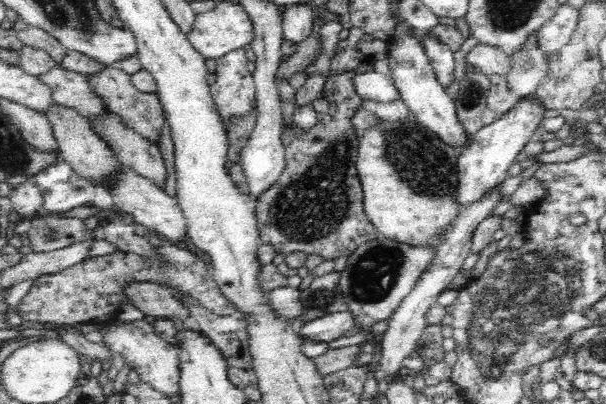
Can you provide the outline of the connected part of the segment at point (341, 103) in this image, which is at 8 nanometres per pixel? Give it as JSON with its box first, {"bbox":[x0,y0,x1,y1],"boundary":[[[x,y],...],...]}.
{"bbox":[252,28,378,261],"boundary":[[[349,28],[350,33],[345,40],[339,40],[334,46],[330,58],[330,70],[325,81],[322,97],[329,102],[327,114],[323,113],[318,124],[308,132],[297,129],[285,129],[282,144],[286,153],[286,166],[279,180],[257,196],[257,202],[252,204],[255,212],[260,242],[271,244],[277,254],[289,255],[295,252],[305,252],[307,255],[319,255],[324,260],[335,261],[341,256],[350,256],[358,244],[375,239],[378,230],[365,215],[363,192],[357,180],[357,172],[353,168],[357,160],[358,132],[351,127],[351,114],[359,109],[362,101],[354,93],[353,77],[360,72],[373,71],[373,59],[361,54],[354,48],[355,43],[365,34],[360,28]]]}

